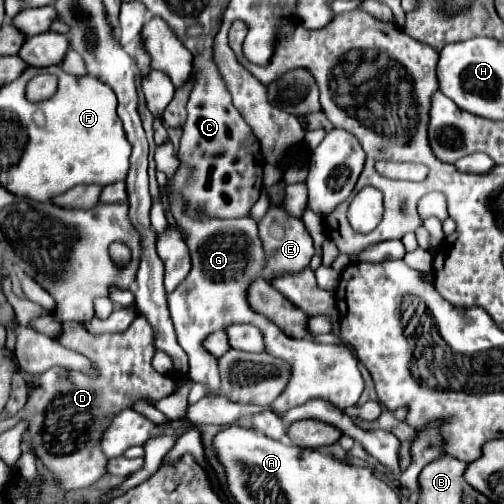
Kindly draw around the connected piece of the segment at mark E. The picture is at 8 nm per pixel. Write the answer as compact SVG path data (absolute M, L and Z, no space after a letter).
M274 206L266 212L266 216L258 222L258 236L262 240L262 248L266 252L266 268L262 270L262 278L268 280L274 276L274 272L302 272L302 268L308 268L312 256L314 256L314 246L308 230L304 228L304 222L298 218L290 218L282 206Z

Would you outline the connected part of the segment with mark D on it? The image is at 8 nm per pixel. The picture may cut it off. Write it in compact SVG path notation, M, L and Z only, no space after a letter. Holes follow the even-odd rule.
M138 316L126 332L92 336L80 322L64 324L64 332L58 338L70 350L88 356L100 370L98 378L88 378L80 372L54 366L38 376L38 388L30 392L26 406L18 412L18 420L26 420L32 430L32 450L48 472L54 476L54 484L64 490L80 490L94 484L106 474L106 456L100 450L98 440L106 430L112 416L120 410L130 408L134 400L146 398L150 402L172 394L174 380L158 374L152 368L154 356L154 334L144 316ZM108 420L108 422L106 422Z

